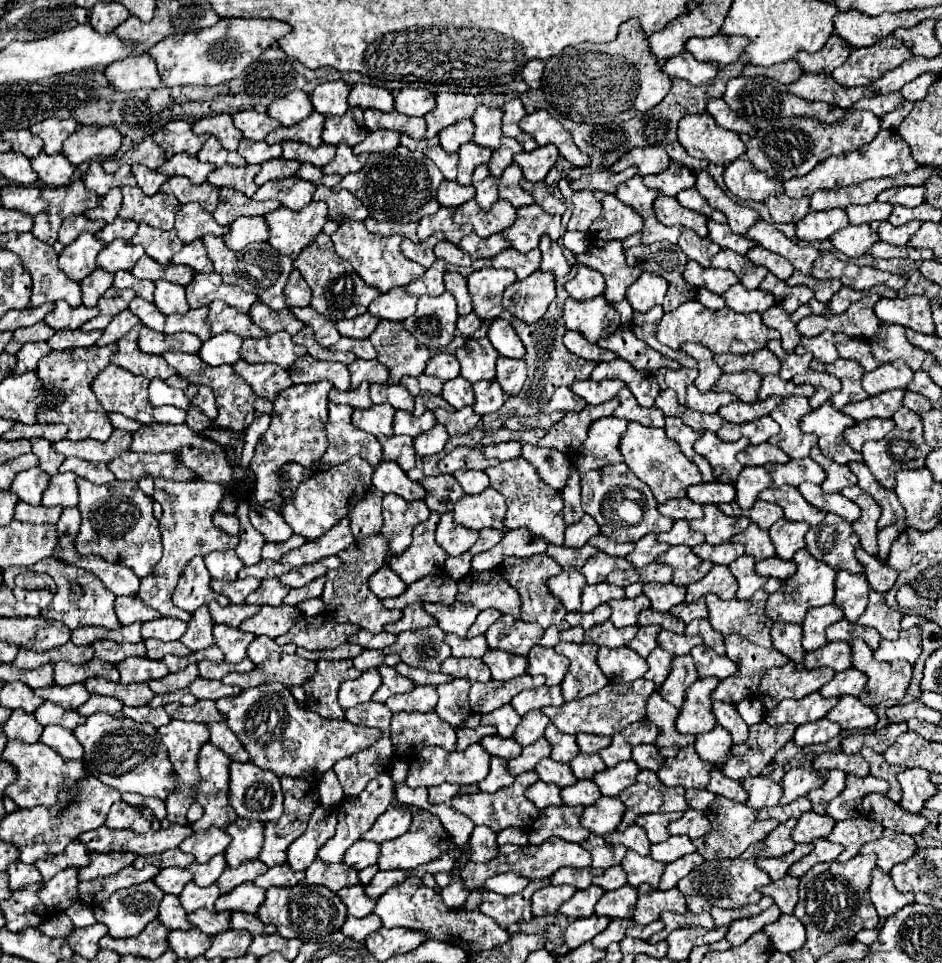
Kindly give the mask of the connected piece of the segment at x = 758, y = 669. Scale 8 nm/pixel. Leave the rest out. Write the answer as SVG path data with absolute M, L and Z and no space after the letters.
M738 634L726 638L726 656L732 662L736 662L740 670L718 684L718 688L712 694L712 700L720 700L728 704L736 704L744 698L754 696L760 686L762 674L768 668L784 666L788 662L788 658L778 650L754 646L752 642L748 642Z

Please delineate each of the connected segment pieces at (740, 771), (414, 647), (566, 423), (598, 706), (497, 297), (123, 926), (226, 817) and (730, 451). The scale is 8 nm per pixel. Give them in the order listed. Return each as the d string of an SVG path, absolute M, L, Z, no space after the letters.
M758 722L750 726L748 740L742 744L732 744L728 760L720 766L720 770L736 780L760 776L760 772L772 762L774 754L792 738L794 730L794 724L770 726L766 722Z
M438 626L416 632L402 632L398 634L396 644L384 648L384 652L396 652L408 666L426 668L428 672L438 672L442 660L450 656L450 648L444 642L444 632Z
M612 398L600 406L586 406L582 412L568 412L546 432L546 436L538 444L544 448L556 448L564 454L572 454L586 440L590 424L598 418L612 416L616 406L618 406L618 398Z
M638 678L634 682L608 684L600 692L596 692L596 694L592 694L588 698L572 700L572 702L566 702L566 704L558 706L558 708L546 706L542 712L550 718L550 722L558 730L562 730L566 734L590 732L590 734L614 736L616 732L620 732L628 724L644 720L644 716L646 716L646 702L648 702L648 696L652 696L652 692L656 692L656 684L652 684L646 678Z
M482 268L468 276L468 290L474 304L474 314L480 320L494 320L502 312L502 294L514 284L516 274L512 270Z
M152 880L114 892L108 900L94 908L98 922L108 926L112 938L130 938L140 934L152 920L158 918L158 906L164 892Z
M206 742L198 754L198 772L200 788L196 802L204 808L204 816L190 824L194 832L208 828L226 828L236 820L236 812L228 804L228 768L230 756L216 748L212 742Z
M704 432L700 440L694 444L694 450L706 460L710 460L716 482L734 484L742 470L742 464L736 460L736 454L746 446L746 438L740 438L736 442L722 442L714 432Z

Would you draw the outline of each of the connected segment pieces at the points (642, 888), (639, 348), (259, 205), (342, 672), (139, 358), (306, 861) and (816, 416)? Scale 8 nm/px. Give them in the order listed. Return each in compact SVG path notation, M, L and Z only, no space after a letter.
M640 884L638 886L638 902L634 908L634 920L638 924L650 924L654 920L660 918L660 914L664 910L670 912L678 912L678 914L686 914L686 900L680 894L678 888L672 890L654 890L648 884Z
M622 326L612 336L604 338L604 340L598 340L598 346L616 352L620 358L630 362L638 370L656 372L660 368L672 368L672 370L680 368L680 364L676 360L670 360L670 358L662 356L660 352L648 348L648 344L638 340L628 326Z
M220 188L220 202L212 216L218 224L228 226L240 216L264 216L276 208L280 208L280 202L276 200L256 202L244 196L244 192L238 192L234 188Z
M320 660L314 678L302 686L308 698L308 708L324 718L344 718L344 708L338 704L336 694L344 680L358 676L360 672L354 668L352 660Z
M136 324L126 336L122 336L118 340L118 352L112 356L112 362L116 366L126 368L132 374L140 374L148 380L154 380L154 378L166 380L166 378L174 376L176 372L172 372L172 368L168 368L168 364L162 356L152 356L152 354L140 352L140 348L138 348L140 328L142 328L142 324Z
M320 806L314 810L314 814L310 816L310 822L308 822L308 828L306 832L296 838L292 842L292 846L288 848L288 864L294 868L294 870L306 870L318 850L324 846L324 842L328 838L334 836L334 830L336 830L336 812L332 808L326 808L326 806Z
M828 400L820 408L806 414L800 420L800 430L806 434L816 434L820 450L824 452L826 458L830 458L834 462L848 464L852 460L862 460L862 454L854 452L844 440L844 430L854 426L856 420L842 414L840 410L836 410L830 404L832 402Z

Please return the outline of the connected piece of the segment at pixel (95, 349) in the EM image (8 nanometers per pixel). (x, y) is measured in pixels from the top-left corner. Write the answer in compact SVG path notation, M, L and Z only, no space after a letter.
M116 344L112 346L88 346L88 348L72 348L72 350L52 350L48 356L44 356L38 364L38 376L42 386L48 392L64 392L66 402L58 406L56 410L46 410L38 412L38 422L40 424L66 424L68 426L68 440L84 440L84 438L94 438L94 440L108 440L112 434L112 424L108 418L108 412L100 408L100 402L96 400L96 394L92 392L92 380L98 376L102 368L110 364L110 356L116 352Z

